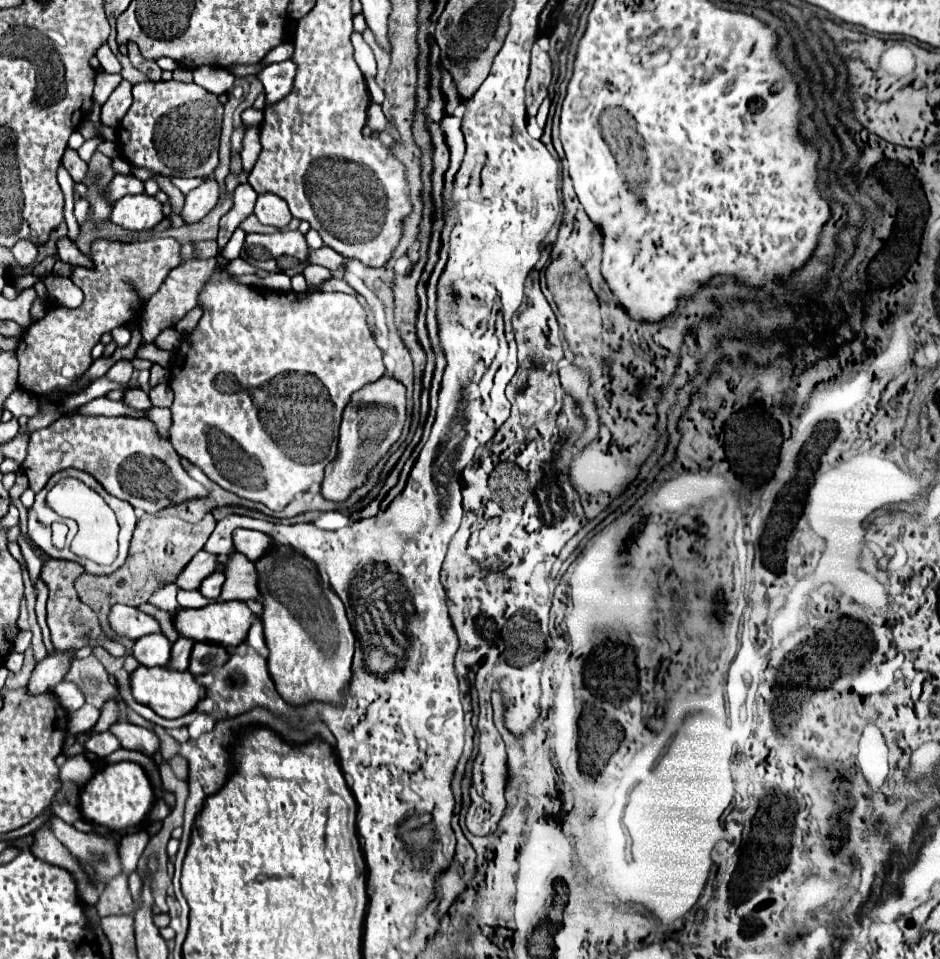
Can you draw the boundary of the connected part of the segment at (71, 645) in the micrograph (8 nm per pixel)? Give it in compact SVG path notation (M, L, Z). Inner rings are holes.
M49 560L43 564L41 568L41 580L47 584L49 588L49 598L47 598L47 624L51 630L51 640L53 646L59 652L69 652L69 650L79 650L83 646L91 646L91 648L105 648L111 656L125 656L125 646L121 642L115 642L109 634L103 632L97 614L85 606L75 592L75 580L85 574L81 564L75 562L67 562L67 560Z

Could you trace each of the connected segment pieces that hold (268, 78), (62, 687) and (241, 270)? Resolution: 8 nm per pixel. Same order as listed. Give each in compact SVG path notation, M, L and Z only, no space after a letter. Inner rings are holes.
M285 60L279 64L269 64L259 74L259 80L265 86L265 106L277 104L291 92L295 72L297 72L297 64L293 60Z
M69 682L57 684L53 694L57 696L57 700L59 700L59 704L65 712L75 712L85 704L85 698L83 698L81 690L75 684L69 684Z
M237 258L237 260L233 260L233 262L229 264L229 272L231 272L233 276L241 276L241 274L255 274L257 268L251 266L251 264L247 264L247 262L243 262L241 258Z

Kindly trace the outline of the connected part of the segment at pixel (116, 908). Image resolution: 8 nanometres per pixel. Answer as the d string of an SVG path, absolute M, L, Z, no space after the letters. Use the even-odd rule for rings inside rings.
M123 868L123 872L115 878L111 878L105 886L105 890L101 892L99 902L95 904L97 914L103 916L111 916L111 914L131 914L135 910L135 902L131 898L129 886L127 886L127 874L129 870Z

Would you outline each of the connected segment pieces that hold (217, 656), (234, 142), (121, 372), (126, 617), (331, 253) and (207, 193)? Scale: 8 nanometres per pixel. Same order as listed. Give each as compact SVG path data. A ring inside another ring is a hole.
M197 642L193 652L191 652L189 672L195 676L215 672L215 668L221 668L227 662L227 656L229 656L229 650L221 644Z
M241 124L239 128L233 130L233 134L231 134L231 156L239 156L241 154L245 132L247 132L247 126L245 124Z
M119 360L119 362L107 372L107 378L109 378L109 380L115 380L115 382L119 382L119 384L125 384L125 382L129 382L133 370L135 370L135 368L133 368L133 364L131 364L129 360Z
M115 604L111 614L109 614L109 624L111 624L111 630L119 636L129 636L133 640L141 638L141 636L147 636L147 634L157 634L161 632L159 628L159 622L141 612L139 608L133 608L133 606L123 606L123 604Z
M323 246L321 250L313 250L313 252L311 252L311 258L313 258L313 264L325 266L325 268L329 268L329 270L345 268L345 260L343 260L335 250L331 250L329 246Z
M207 178L199 188L191 190L185 194L185 206L181 212L181 218L185 224L195 224L201 218L205 218L221 198L221 186L213 180Z

